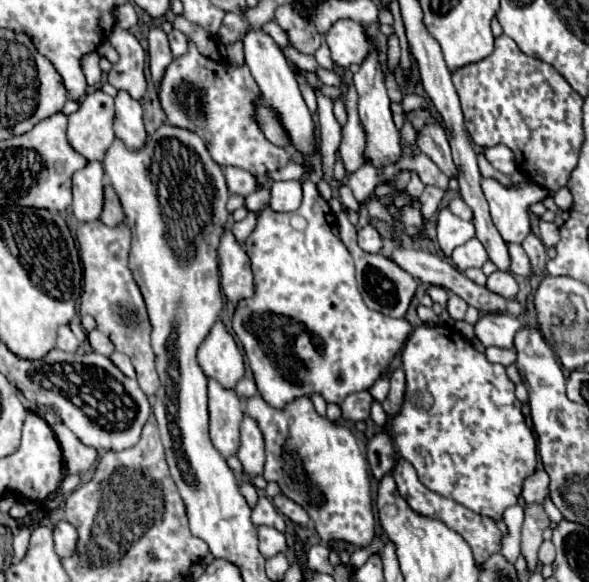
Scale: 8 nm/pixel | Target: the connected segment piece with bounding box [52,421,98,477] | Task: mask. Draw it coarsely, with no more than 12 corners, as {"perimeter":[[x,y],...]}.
{"perimeter":[[62,421],[52,425],[64,457],[64,473],[86,477],[96,449],[82,445]]}

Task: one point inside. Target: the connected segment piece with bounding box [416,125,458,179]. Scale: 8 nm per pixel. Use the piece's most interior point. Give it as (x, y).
(433, 141)

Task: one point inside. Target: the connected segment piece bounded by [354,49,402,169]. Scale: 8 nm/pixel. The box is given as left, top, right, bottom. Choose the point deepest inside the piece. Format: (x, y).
(383, 147)

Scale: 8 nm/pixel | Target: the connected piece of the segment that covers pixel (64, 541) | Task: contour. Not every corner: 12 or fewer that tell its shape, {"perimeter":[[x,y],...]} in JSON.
{"perimeter":[[64,519],[54,525],[58,557],[70,557],[78,541],[76,529]]}

